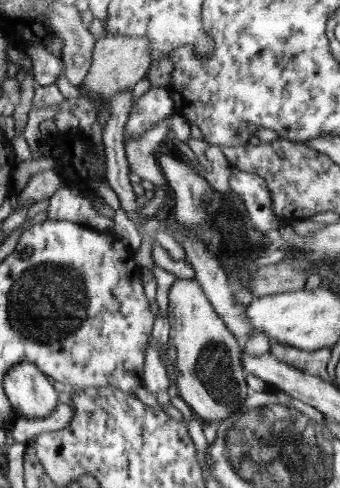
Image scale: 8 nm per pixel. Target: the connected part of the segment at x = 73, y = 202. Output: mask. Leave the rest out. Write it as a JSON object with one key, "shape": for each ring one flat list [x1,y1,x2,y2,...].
{"shape":[[60,183,58,189,49,199,50,204,45,210,48,221,64,219,72,223,89,225,96,230,112,232,114,221,102,214,98,214,93,204,70,187]]}

